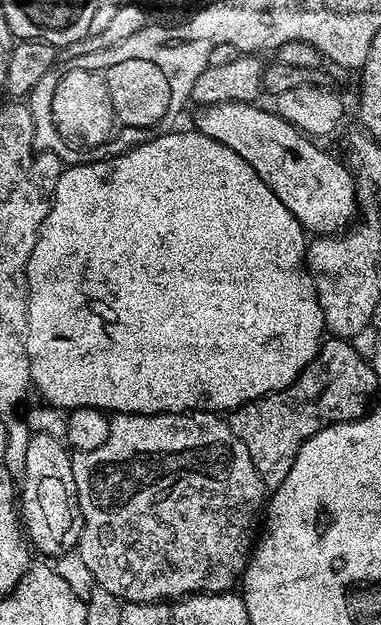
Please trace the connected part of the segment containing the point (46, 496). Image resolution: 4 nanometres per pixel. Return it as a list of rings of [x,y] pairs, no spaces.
[[[32,433],[29,452],[25,452],[21,493],[17,498],[21,522],[30,545],[36,551],[39,549],[41,553],[48,554],[51,560],[74,551],[83,531],[81,504],[77,500],[77,484],[73,480],[72,451],[60,439],[59,442],[51,434]]]

